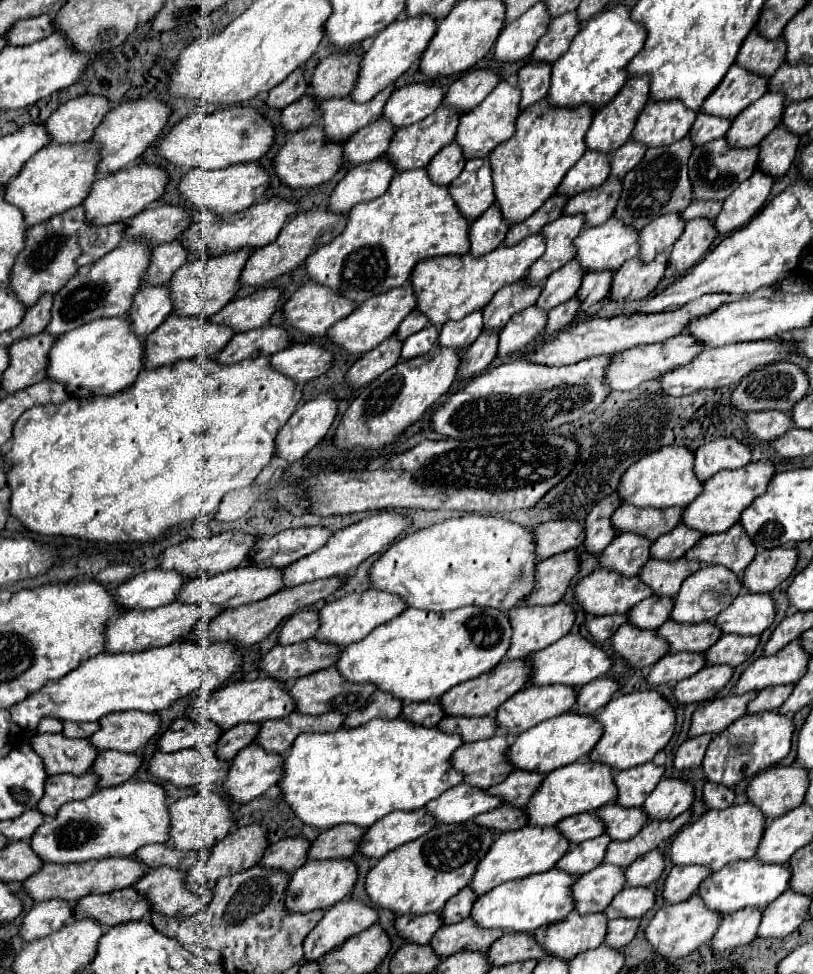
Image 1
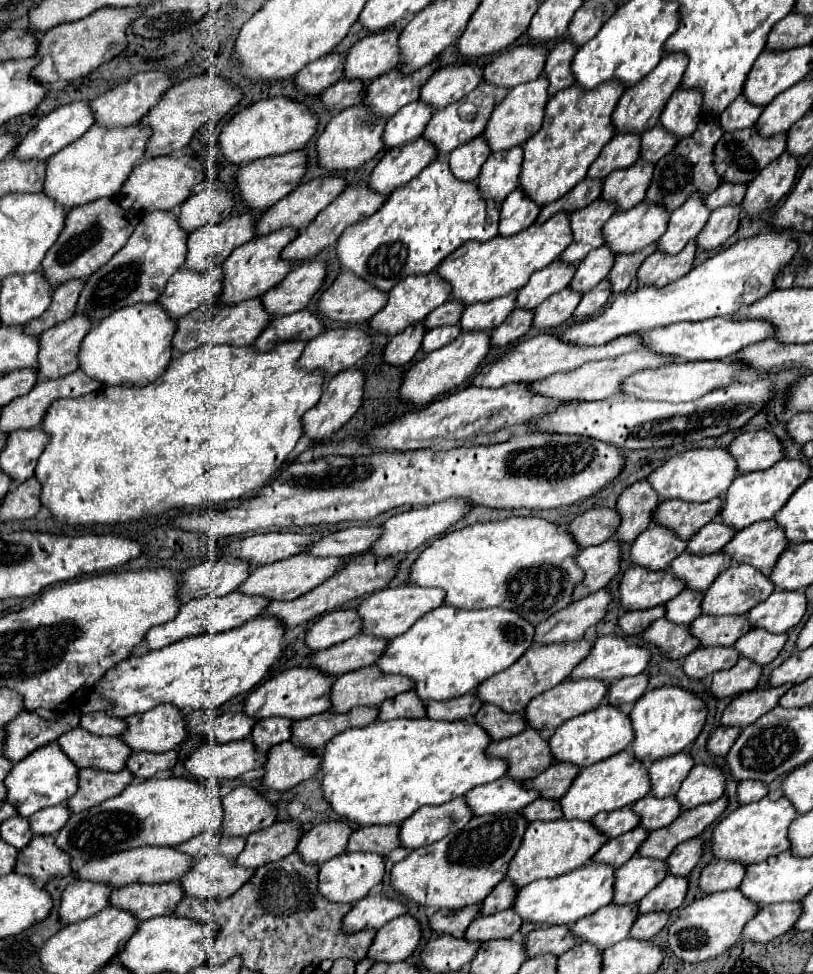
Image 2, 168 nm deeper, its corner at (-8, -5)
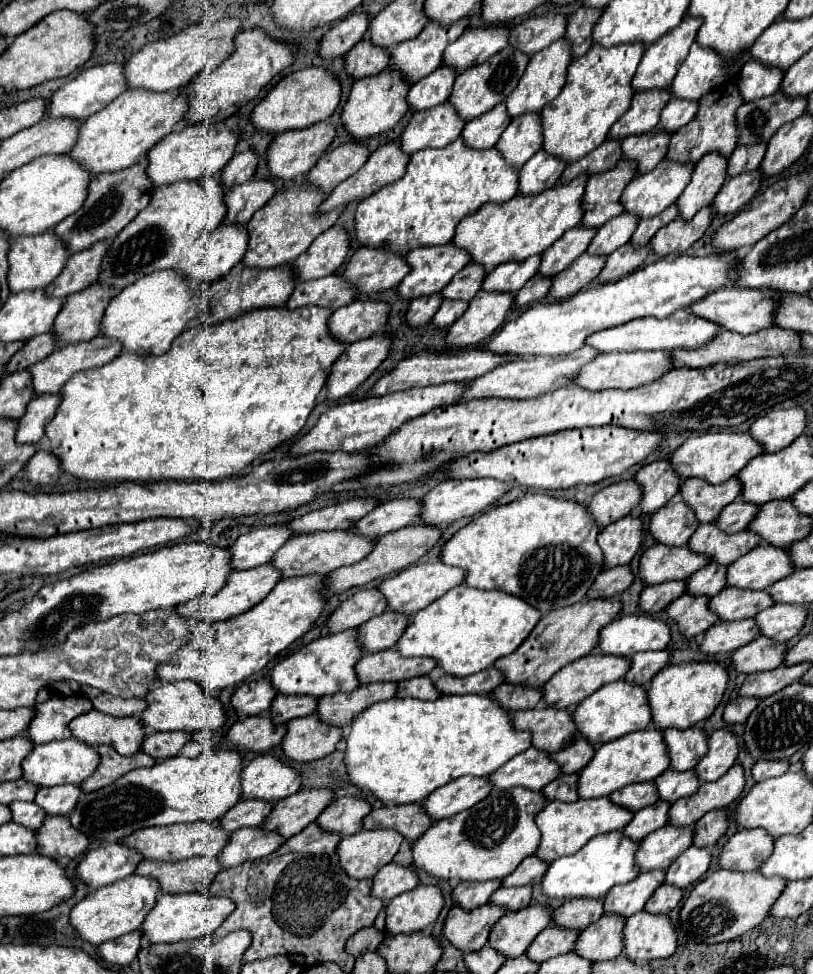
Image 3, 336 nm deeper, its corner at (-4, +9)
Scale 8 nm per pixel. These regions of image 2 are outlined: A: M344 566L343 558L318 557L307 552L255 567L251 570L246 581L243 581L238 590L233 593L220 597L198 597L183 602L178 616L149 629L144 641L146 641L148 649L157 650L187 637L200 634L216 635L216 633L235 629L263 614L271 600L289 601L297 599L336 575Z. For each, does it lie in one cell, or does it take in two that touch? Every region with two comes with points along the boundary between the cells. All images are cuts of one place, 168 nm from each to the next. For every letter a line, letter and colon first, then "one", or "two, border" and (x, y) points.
A: two, border (237, 591), (246, 594), (262, 594), (271, 599)

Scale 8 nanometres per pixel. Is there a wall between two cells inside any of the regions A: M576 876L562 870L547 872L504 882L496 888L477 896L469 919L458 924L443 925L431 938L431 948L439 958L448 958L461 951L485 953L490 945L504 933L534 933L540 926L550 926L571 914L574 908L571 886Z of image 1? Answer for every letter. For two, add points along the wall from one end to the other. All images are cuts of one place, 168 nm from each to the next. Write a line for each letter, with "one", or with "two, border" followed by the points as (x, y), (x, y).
A: two, border (469, 919), (484, 929), (493, 928), (505, 932)

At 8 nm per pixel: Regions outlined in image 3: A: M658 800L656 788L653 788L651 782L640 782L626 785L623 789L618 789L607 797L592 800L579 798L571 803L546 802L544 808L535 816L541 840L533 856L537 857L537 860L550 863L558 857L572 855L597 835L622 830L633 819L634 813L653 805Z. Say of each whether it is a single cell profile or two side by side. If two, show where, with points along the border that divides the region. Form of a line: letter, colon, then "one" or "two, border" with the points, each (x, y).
A: two, border (608, 796), (613, 803), (633, 813)

